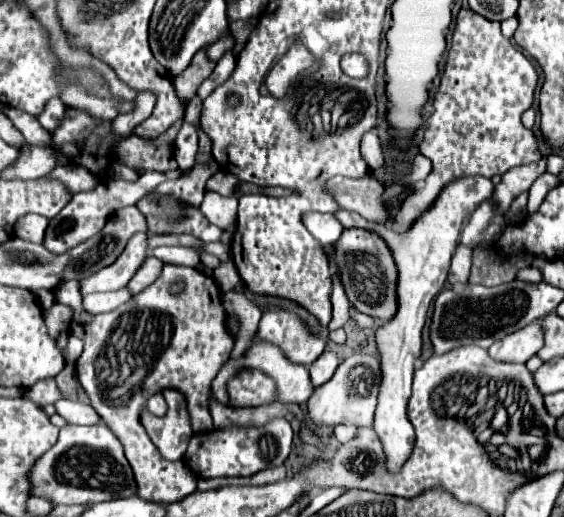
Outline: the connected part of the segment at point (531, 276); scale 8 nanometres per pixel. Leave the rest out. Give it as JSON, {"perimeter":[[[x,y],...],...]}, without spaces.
{"perimeter":[[[526,267],[526,269],[520,269],[516,273],[516,279],[518,281],[528,281],[528,283],[538,283],[542,279],[542,275],[534,267]]]}

